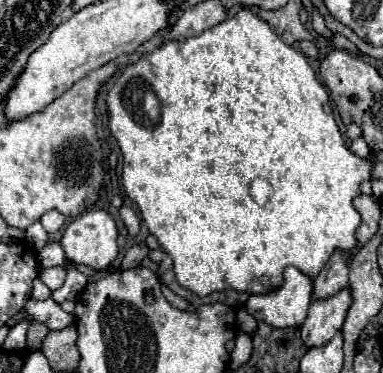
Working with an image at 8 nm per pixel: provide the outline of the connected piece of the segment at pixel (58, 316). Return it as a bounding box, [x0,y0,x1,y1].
[24,298,74,330]

